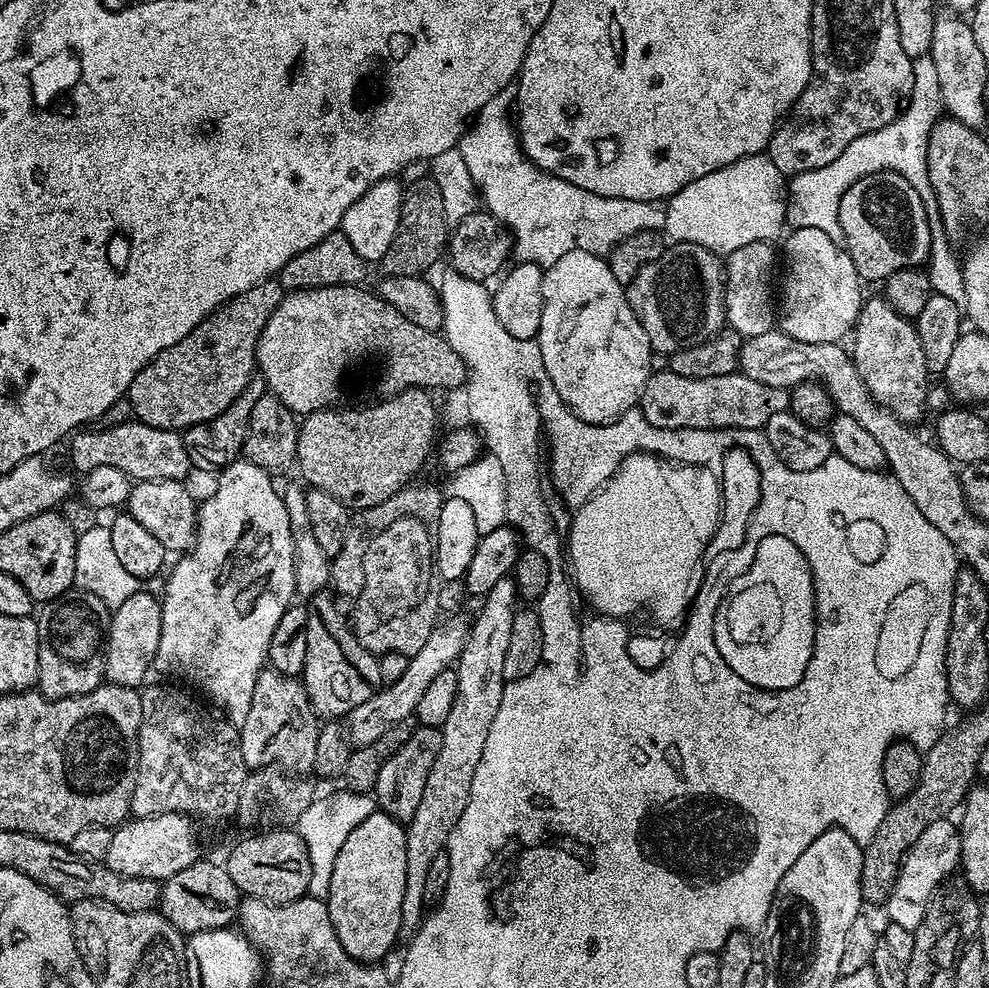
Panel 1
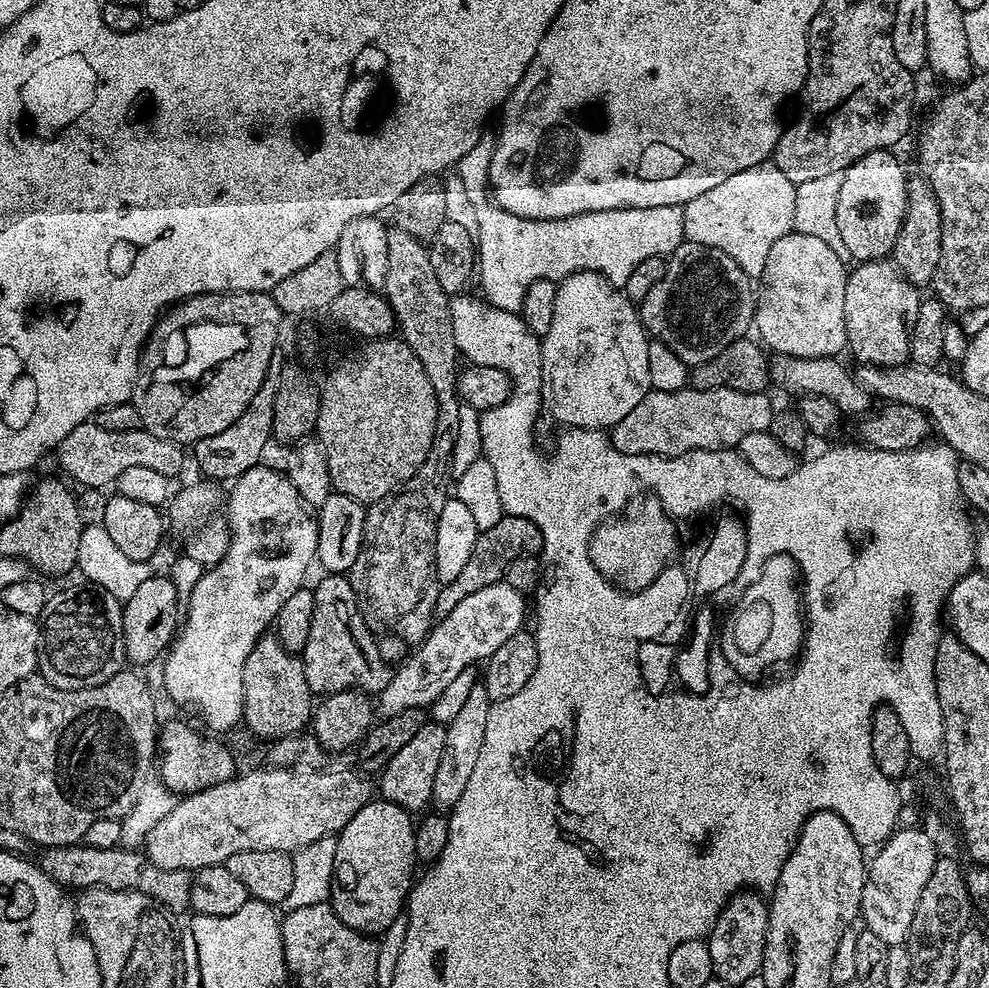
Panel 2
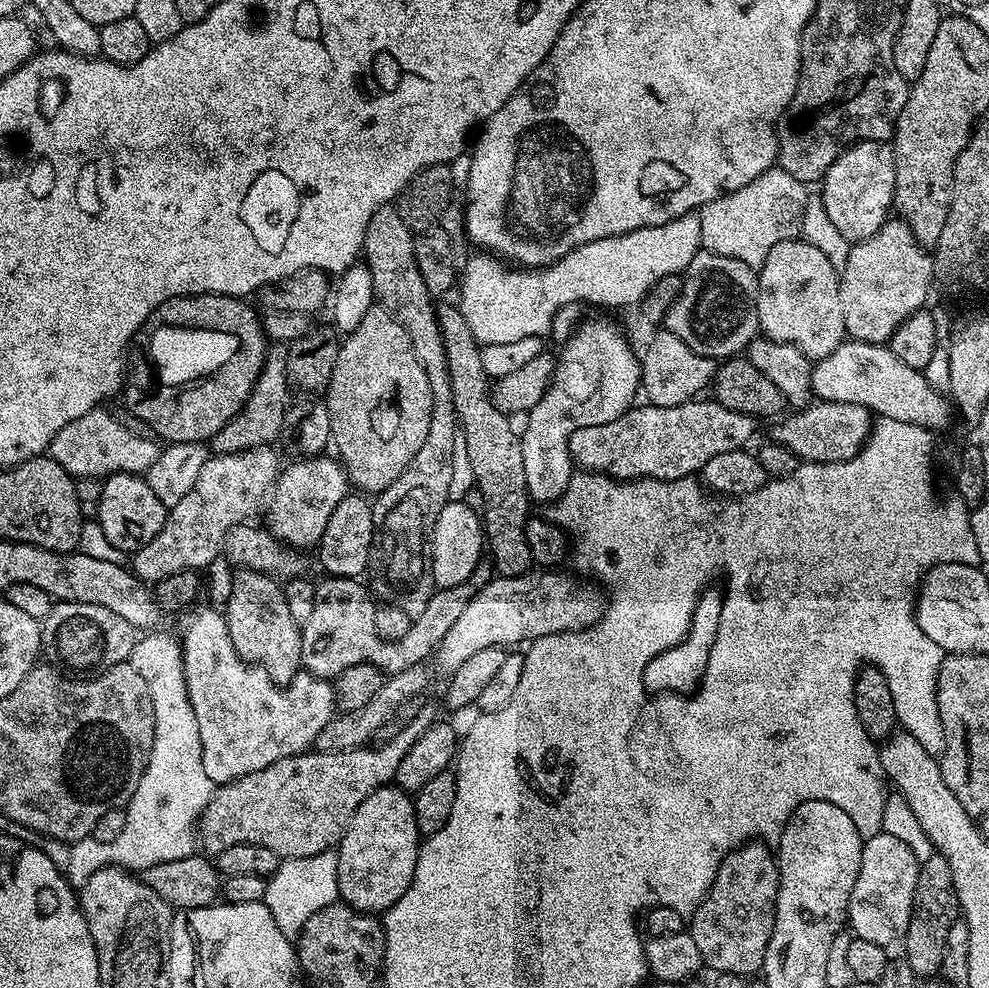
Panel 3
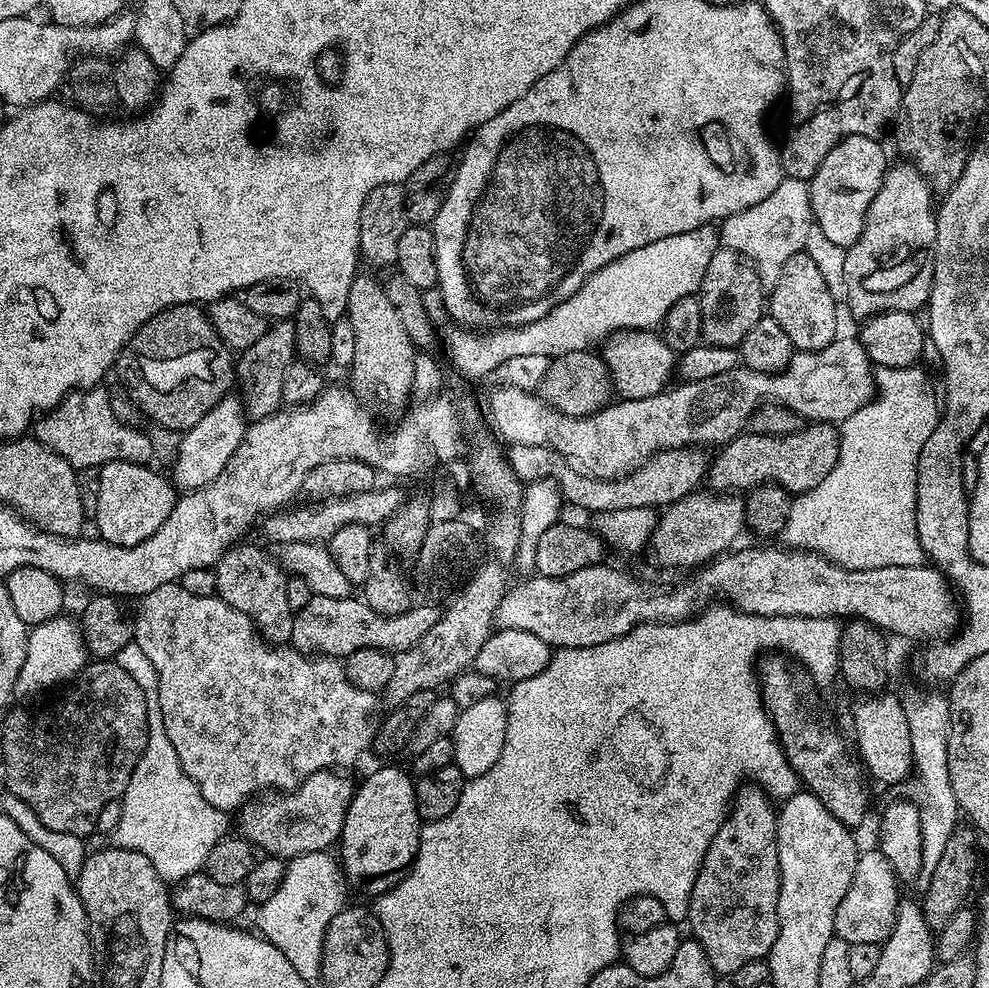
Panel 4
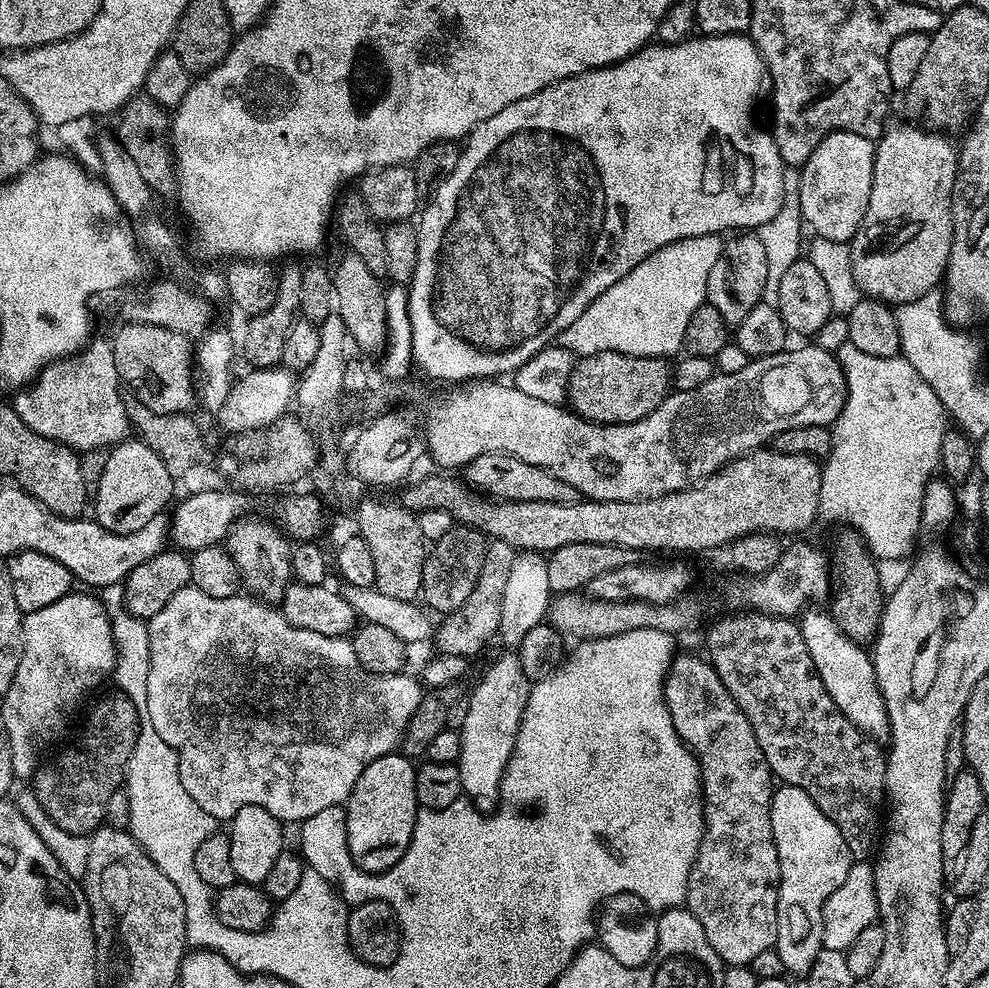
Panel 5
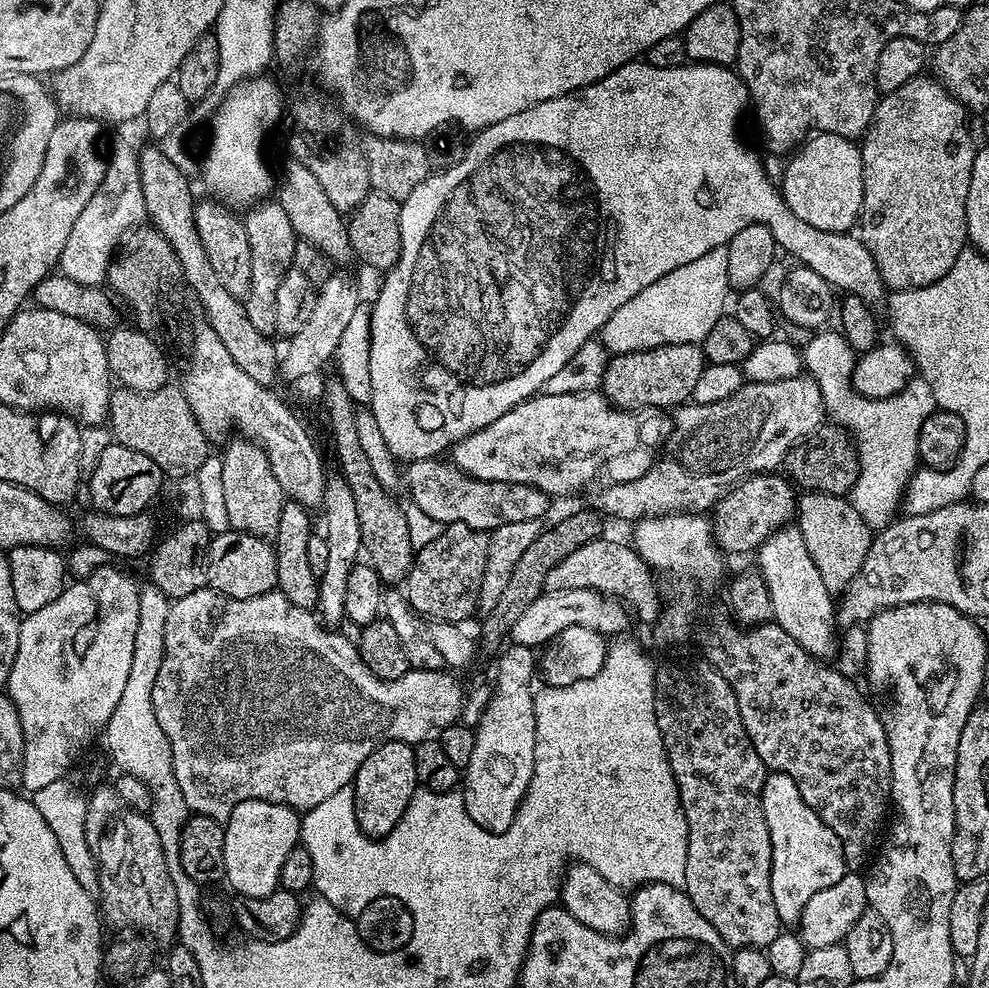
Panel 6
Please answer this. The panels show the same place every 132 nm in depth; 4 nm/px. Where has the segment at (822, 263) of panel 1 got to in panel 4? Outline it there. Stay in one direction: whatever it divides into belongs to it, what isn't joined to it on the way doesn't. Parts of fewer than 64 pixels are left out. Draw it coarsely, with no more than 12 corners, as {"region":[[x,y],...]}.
{"region":[[807,252],[770,289],[793,349],[837,339],[838,302]]}

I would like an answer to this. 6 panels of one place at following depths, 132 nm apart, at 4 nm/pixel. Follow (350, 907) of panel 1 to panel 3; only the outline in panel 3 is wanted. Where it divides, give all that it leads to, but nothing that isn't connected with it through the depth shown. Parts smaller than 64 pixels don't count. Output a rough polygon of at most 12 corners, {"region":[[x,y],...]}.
{"region":[[374,790],[337,851],[339,899],[383,914],[410,886],[413,797]]}

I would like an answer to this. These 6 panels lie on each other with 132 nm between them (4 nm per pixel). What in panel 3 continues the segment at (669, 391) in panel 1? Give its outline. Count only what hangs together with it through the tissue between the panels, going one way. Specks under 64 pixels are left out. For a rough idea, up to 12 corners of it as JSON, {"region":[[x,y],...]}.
{"region":[[715,398],[633,406],[569,436],[581,469],[683,480],[757,421]]}

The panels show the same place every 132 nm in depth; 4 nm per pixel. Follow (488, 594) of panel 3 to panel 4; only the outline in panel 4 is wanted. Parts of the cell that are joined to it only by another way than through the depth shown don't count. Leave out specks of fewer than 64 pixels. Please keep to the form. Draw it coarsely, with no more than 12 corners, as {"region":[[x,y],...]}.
{"region":[[606,565],[509,587],[495,627],[559,650],[693,615],[667,592]]}

